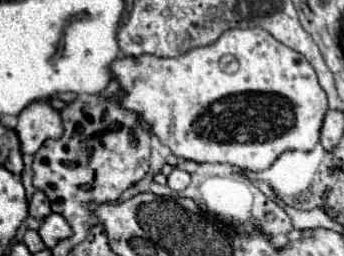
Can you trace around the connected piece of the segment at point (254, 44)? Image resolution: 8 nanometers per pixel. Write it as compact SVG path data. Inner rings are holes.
M261 27L229 29L215 43L195 47L179 57L123 57L111 67L121 83L123 107L141 113L153 133L177 157L197 163L229 163L247 171L263 171L287 149L311 151L319 143L319 131L327 113L327 95L309 61L285 47Z

